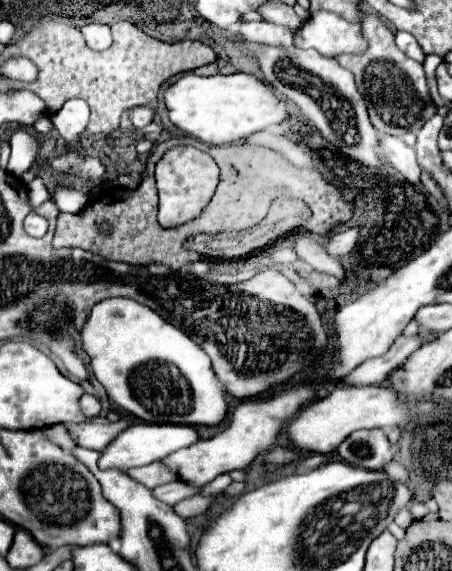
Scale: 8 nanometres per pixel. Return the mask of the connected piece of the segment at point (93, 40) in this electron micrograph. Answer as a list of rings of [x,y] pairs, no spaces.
[[[88,24],[88,26],[82,26],[80,32],[92,50],[104,50],[112,44],[110,26],[106,24]]]

